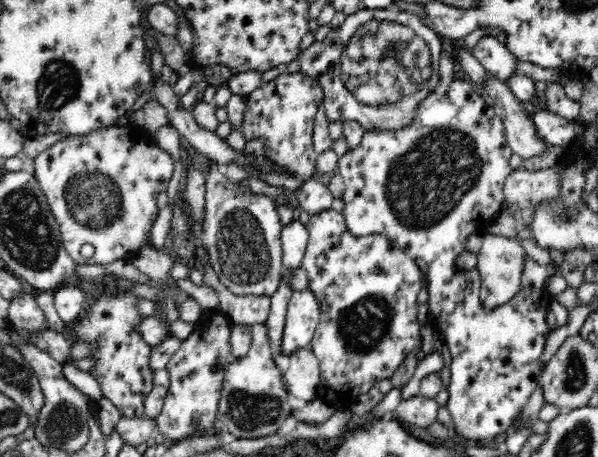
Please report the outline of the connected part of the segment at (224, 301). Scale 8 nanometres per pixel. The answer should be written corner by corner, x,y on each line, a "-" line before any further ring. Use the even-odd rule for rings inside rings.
204,264
201,271
204,273
203,284
210,285
216,289
222,312
234,324
240,326
252,326
265,323
268,314
270,301
266,296
236,296
232,294
220,281
210,265

